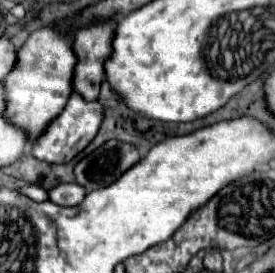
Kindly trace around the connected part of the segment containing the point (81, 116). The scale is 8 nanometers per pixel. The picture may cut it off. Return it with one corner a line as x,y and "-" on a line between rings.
72,92
66,108
46,126
46,130
32,142
32,156
50,162
50,164
66,164
76,154
80,154
98,134
104,118
104,108
98,102
86,102
78,92

